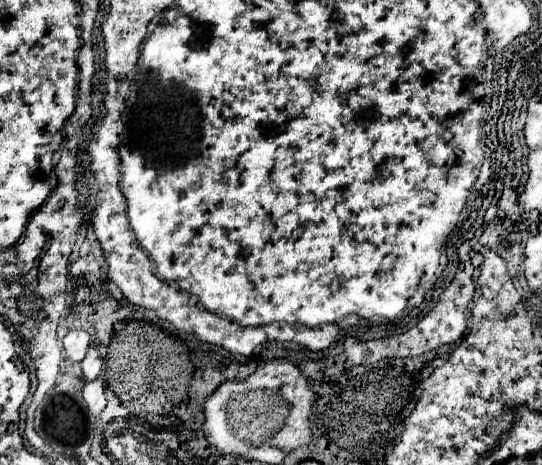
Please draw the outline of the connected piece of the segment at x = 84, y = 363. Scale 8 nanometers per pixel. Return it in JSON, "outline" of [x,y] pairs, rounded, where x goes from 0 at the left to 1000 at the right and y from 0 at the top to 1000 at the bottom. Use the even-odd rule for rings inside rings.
{"outline":[[[168,748],[161,757],[161,766],[149,774],[149,791],[153,791],[153,809],[157,817],[175,817],[186,800],[186,787],[190,787],[190,770],[183,766],[179,748]]]}

